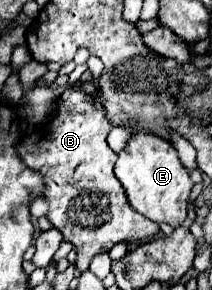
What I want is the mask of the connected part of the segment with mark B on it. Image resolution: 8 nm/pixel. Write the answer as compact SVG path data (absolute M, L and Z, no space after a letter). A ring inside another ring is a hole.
M66 86L58 98L56 114L38 126L38 130L24 136L18 146L26 166L46 176L46 218L62 232L64 240L76 246L76 268L80 272L88 268L94 254L110 250L118 242L148 242L160 232L156 222L132 210L122 184L114 176L118 154L106 142L110 130L112 124L106 118L106 110L92 92L82 86Z

